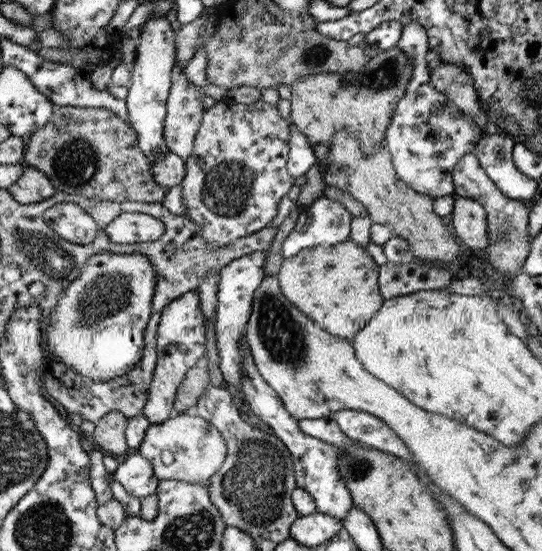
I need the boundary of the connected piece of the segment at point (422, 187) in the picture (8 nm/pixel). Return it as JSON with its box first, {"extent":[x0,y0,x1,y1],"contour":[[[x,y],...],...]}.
{"extent":[385,21,481,199],"contour":[[[411,21],[409,25],[403,26],[401,38],[397,43],[396,49],[400,50],[413,66],[413,74],[409,78],[407,84],[407,92],[401,98],[401,101],[395,108],[395,113],[391,118],[390,124],[385,131],[385,139],[387,149],[391,153],[391,161],[397,177],[401,178],[411,189],[420,195],[425,195],[429,198],[438,199],[445,195],[454,194],[454,185],[452,171],[457,165],[457,160],[465,156],[469,152],[474,152],[477,142],[481,139],[481,129],[477,129],[477,125],[471,121],[471,115],[465,115],[459,107],[456,107],[447,94],[438,92],[430,83],[430,73],[427,70],[425,57],[430,51],[428,45],[429,37],[425,27],[421,27],[419,23]]]}

